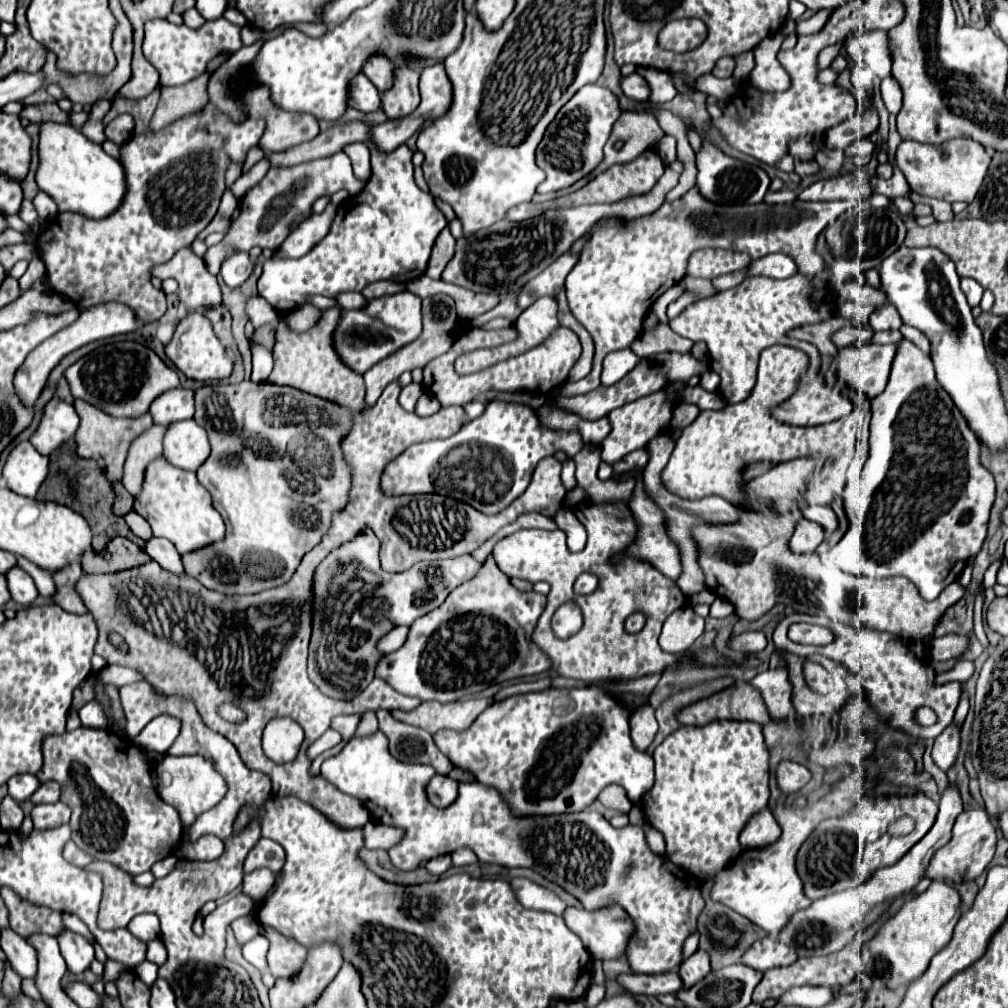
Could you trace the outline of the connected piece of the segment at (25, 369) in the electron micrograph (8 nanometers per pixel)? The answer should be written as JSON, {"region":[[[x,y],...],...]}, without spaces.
{"region":[[[107,302],[107,304],[101,304],[101,306],[93,306],[91,310],[83,310],[81,316],[77,318],[77,322],[69,324],[65,330],[59,330],[49,340],[41,342],[35,350],[31,350],[31,354],[25,358],[25,362],[15,372],[15,378],[13,378],[15,394],[19,396],[23,406],[33,406],[35,400],[39,398],[45,382],[47,382],[49,372],[53,370],[53,366],[63,356],[67,356],[69,352],[73,352],[73,350],[77,350],[77,348],[81,348],[81,346],[85,346],[89,342],[109,338],[109,336],[117,336],[117,334],[127,334],[127,332],[133,332],[137,328],[139,328],[139,322],[137,322],[135,314],[127,306],[123,306],[119,302]]]}

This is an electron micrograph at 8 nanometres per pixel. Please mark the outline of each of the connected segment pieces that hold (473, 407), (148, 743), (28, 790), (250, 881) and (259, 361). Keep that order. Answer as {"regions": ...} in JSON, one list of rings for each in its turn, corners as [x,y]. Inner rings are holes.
{"regions":[[[[473,400],[473,402],[465,404],[463,408],[465,408],[467,418],[469,418],[469,420],[473,420],[473,418],[477,418],[477,416],[481,416],[481,414],[483,414],[483,410],[485,410],[485,402],[481,402],[481,400]]],[[[157,716],[133,738],[133,742],[141,750],[153,750],[153,752],[165,754],[169,746],[175,742],[179,728],[181,728],[181,722],[177,718]]],[[[17,774],[7,784],[9,784],[9,796],[15,802],[27,800],[39,788],[39,780],[33,774]]],[[[259,868],[243,876],[243,894],[249,898],[263,898],[271,888],[271,870]]],[[[255,344],[253,346],[253,372],[251,372],[251,380],[253,382],[265,382],[271,370],[273,370],[271,350],[265,350],[265,348]]]]}

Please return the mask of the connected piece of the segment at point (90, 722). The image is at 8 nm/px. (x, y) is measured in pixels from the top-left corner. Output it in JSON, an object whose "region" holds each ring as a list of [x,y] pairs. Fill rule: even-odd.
{"region":[[[97,700],[87,702],[79,710],[79,718],[81,718],[81,724],[87,728],[107,728],[107,716],[103,712],[103,706]]]}

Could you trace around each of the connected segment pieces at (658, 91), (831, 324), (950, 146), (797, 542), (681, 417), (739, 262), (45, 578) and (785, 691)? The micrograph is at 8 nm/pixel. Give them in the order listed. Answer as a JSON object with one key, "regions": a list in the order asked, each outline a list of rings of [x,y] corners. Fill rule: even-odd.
{"regions":[[[[637,68],[637,74],[641,74],[650,86],[650,102],[663,104],[671,101],[678,93],[671,76],[665,72],[659,72],[655,68]]],[[[827,318],[827,320],[817,322],[817,324],[807,324],[807,326],[795,328],[789,332],[789,336],[797,338],[797,340],[813,342],[813,346],[819,350],[821,356],[833,356],[833,354],[837,354],[837,346],[831,342],[829,336],[835,330],[839,330],[841,326],[845,326],[843,318]]],[[[953,138],[939,146],[921,144],[915,140],[903,140],[895,152],[897,166],[905,174],[913,192],[929,198],[943,198],[947,202],[967,202],[971,204],[979,192],[983,178],[989,168],[989,154],[981,144],[969,138]]],[[[803,518],[803,520],[799,520],[797,526],[795,526],[795,532],[793,532],[791,540],[789,540],[789,548],[791,548],[793,552],[797,552],[797,554],[815,552],[815,548],[817,548],[817,546],[821,544],[821,540],[823,540],[823,534],[825,534],[825,530],[823,530],[819,524]]],[[[679,402],[675,408],[673,408],[673,418],[671,418],[671,424],[675,428],[685,428],[689,426],[697,416],[699,416],[699,406],[695,404],[687,404],[687,402]]],[[[699,250],[691,256],[687,274],[699,278],[717,278],[721,274],[733,272],[743,268],[749,262],[747,254],[733,252],[733,250]]],[[[15,556],[15,558],[17,558],[17,566],[21,566],[35,580],[35,586],[37,586],[39,594],[45,596],[45,598],[51,598],[53,596],[53,590],[55,590],[55,584],[51,580],[51,574],[47,570],[43,570],[43,568],[35,566],[33,562],[29,562],[23,556]]],[[[765,670],[757,674],[751,684],[757,686],[757,690],[761,692],[773,720],[783,720],[795,714],[791,704],[791,686],[787,680],[787,670]]]]}

